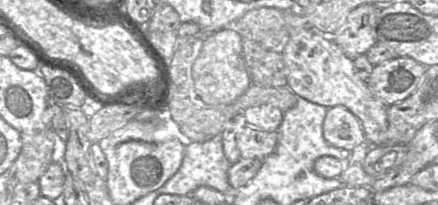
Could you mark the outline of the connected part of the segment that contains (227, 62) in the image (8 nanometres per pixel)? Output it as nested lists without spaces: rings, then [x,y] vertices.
[[[222,29],[207,35],[192,67],[197,95],[209,105],[227,105],[240,97],[252,83],[243,58],[242,36]]]

